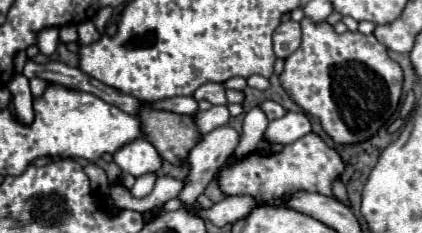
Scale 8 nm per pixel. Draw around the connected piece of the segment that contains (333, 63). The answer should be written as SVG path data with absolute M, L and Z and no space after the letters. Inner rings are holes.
M304 17L302 25L302 43L300 47L286 59L284 73L280 75L282 87L290 93L290 97L312 117L316 117L322 129L332 137L338 145L354 145L368 141L374 137L384 125L388 125L390 117L396 113L400 97L402 97L402 69L396 61L388 57L386 47L374 35L362 33L336 33L334 27L326 21L312 21Z

